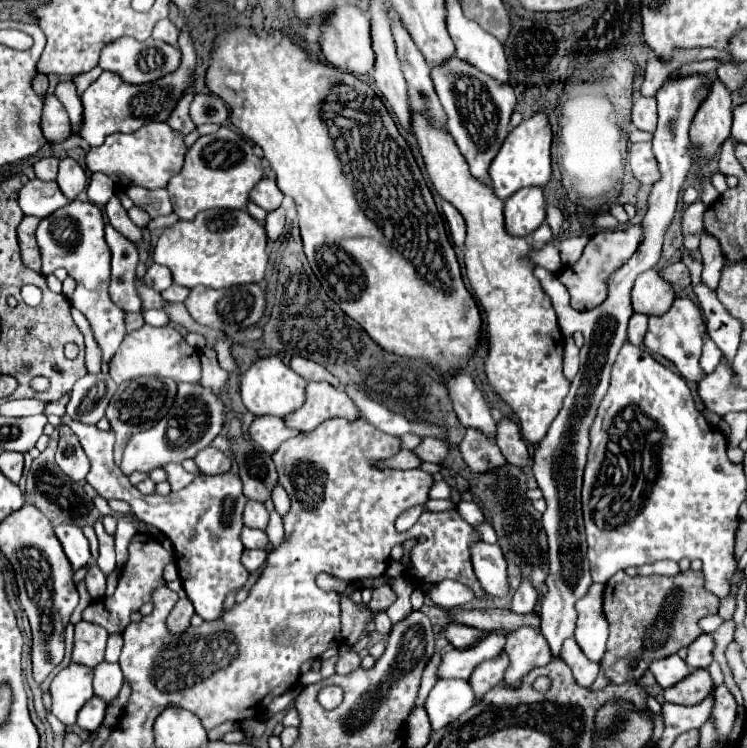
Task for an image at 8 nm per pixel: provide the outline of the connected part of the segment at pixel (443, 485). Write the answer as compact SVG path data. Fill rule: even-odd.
M444 481L434 483L429 491L430 499L449 499L451 496L451 490L449 485Z

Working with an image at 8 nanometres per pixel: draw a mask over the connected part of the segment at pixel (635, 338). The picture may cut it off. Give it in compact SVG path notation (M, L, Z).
M633 314L629 320L629 342L635 346L643 344L643 338L647 334L647 316L645 314Z

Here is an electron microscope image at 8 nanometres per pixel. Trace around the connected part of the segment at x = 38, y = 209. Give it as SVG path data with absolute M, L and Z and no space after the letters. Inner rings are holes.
M35 178L19 190L19 206L23 214L45 218L65 204L69 204L69 200L63 196L57 182L43 182Z

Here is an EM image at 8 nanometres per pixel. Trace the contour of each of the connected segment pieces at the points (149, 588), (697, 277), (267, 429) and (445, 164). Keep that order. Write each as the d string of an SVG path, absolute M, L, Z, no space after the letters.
M135 534L135 538L131 538L131 544L129 544L129 560L127 564L123 566L121 570L121 576L119 576L119 586L115 590L113 596L105 596L101 600L95 600L91 602L83 614L81 614L81 620L85 622L91 622L91 624L99 624L103 626L109 634L121 634L127 624L129 624L129 616L131 612L137 612L145 602L151 600L151 592L159 586L163 586L163 568L173 560L173 552L165 550L161 546L159 540L151 538L151 536L145 536L145 534Z
M683 256L683 262L687 264L687 268L691 270L691 286L695 286L695 284L699 284L701 282L701 270L703 270L703 266L701 266L701 262L699 260L695 260L695 258L691 258L691 256Z
M255 416L255 420L249 426L251 440L255 440L267 454L273 454L285 440L289 440L295 434L295 430L287 428L283 420L275 416Z
M413 112L411 124L435 190L443 200L451 202L467 222L465 272L487 318L487 378L495 392L517 414L523 438L537 444L559 414L561 402L569 390L569 380L563 376L563 338L557 316L545 290L535 282L533 264L525 262L525 254L531 246L525 238L507 234L503 224L503 200L495 198L489 186L479 180L475 182L453 138L433 128L423 114Z

